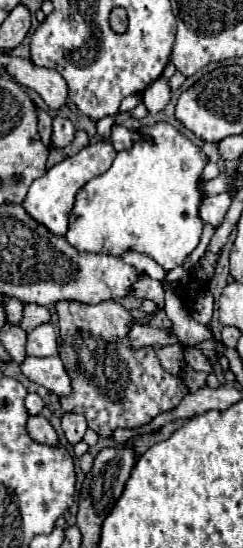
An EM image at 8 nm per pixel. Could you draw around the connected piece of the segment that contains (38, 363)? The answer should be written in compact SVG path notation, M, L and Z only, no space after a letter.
M26 355L26 359L20 363L20 369L30 381L46 387L48 391L52 391L56 395L70 393L70 377L62 369L62 361L58 355L54 355L54 357Z

